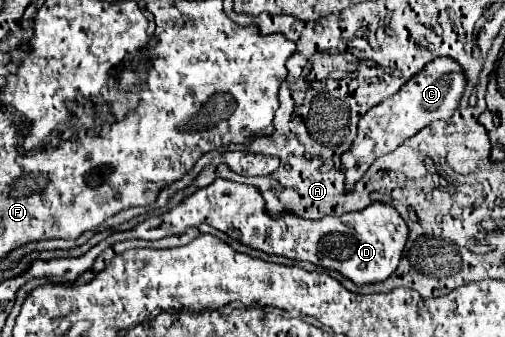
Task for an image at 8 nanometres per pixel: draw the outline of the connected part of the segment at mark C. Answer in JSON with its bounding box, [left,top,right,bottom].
[341,57,467,191]

